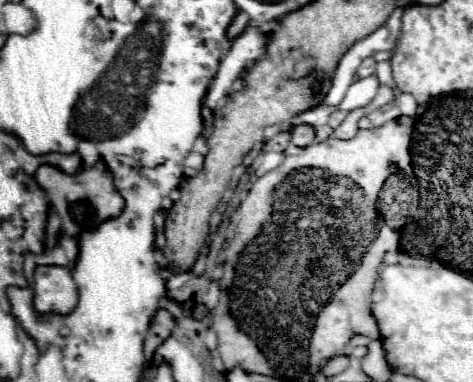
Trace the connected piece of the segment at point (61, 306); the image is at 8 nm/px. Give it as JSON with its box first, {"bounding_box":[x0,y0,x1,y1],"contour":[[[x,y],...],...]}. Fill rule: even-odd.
{"bounding_box":[33,267,77,315],"contour":[[[37,267],[33,289],[37,313],[69,315],[77,305],[77,285],[67,267]]]}

